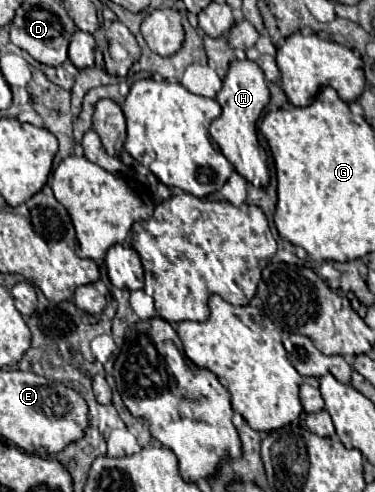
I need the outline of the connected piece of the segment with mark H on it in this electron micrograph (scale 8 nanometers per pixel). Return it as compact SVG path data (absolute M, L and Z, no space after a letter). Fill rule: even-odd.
M249 59L231 61L229 71L223 79L223 87L215 97L221 105L221 115L211 123L209 133L213 141L219 145L223 155L235 167L239 175L243 175L253 185L267 185L269 183L269 167L267 167L267 153L257 141L257 119L265 105L269 103L269 89L263 75L263 69Z

